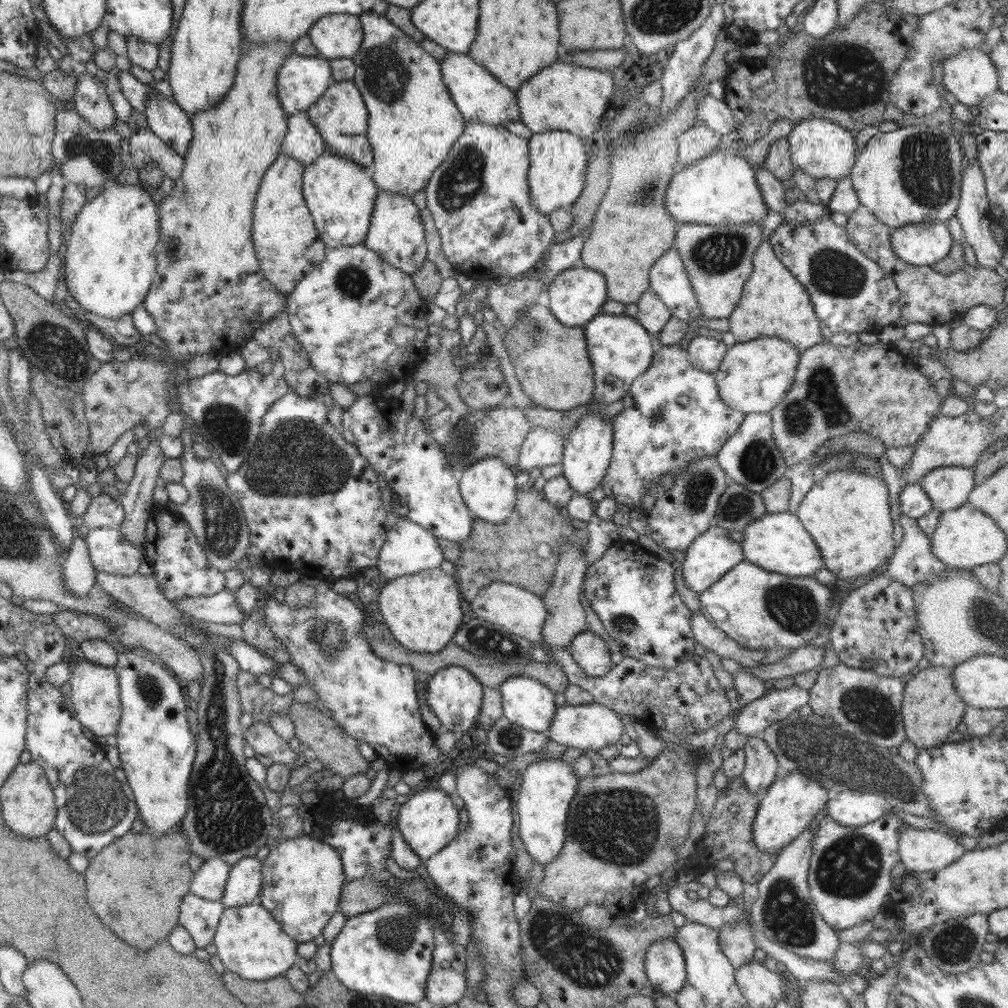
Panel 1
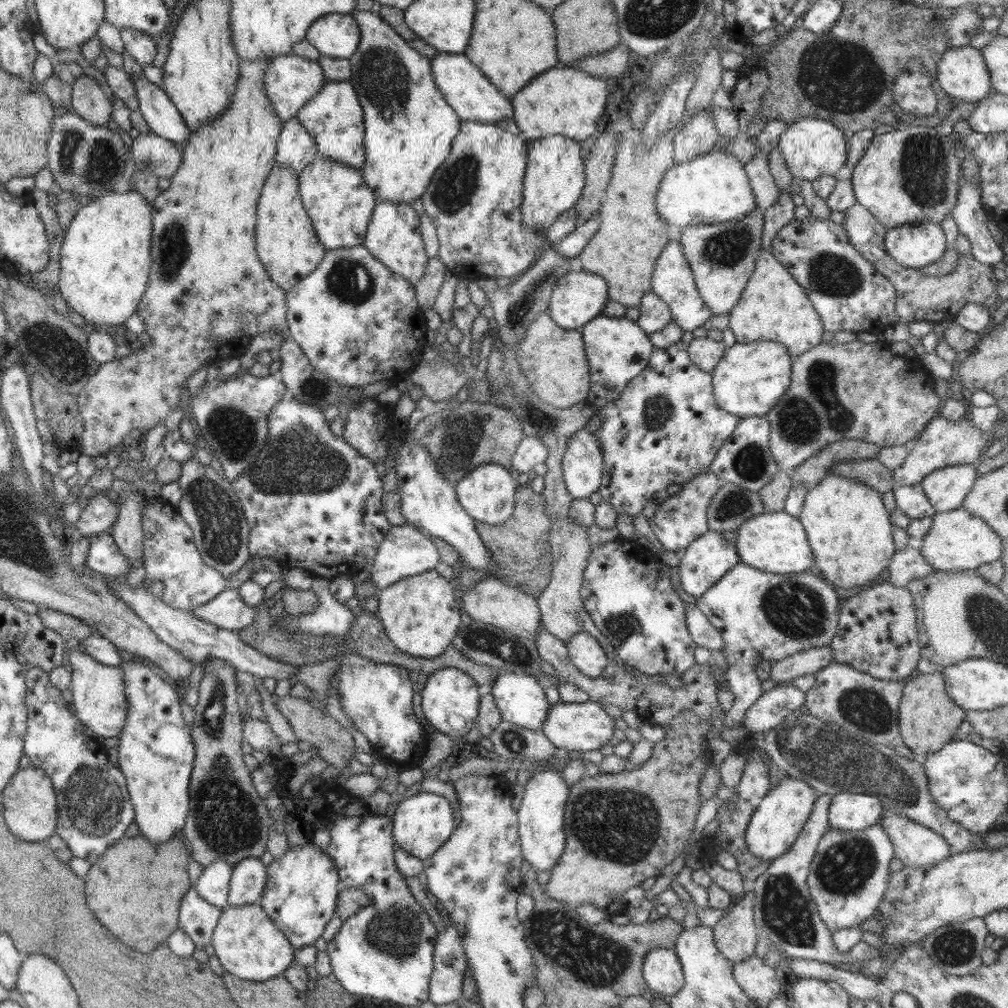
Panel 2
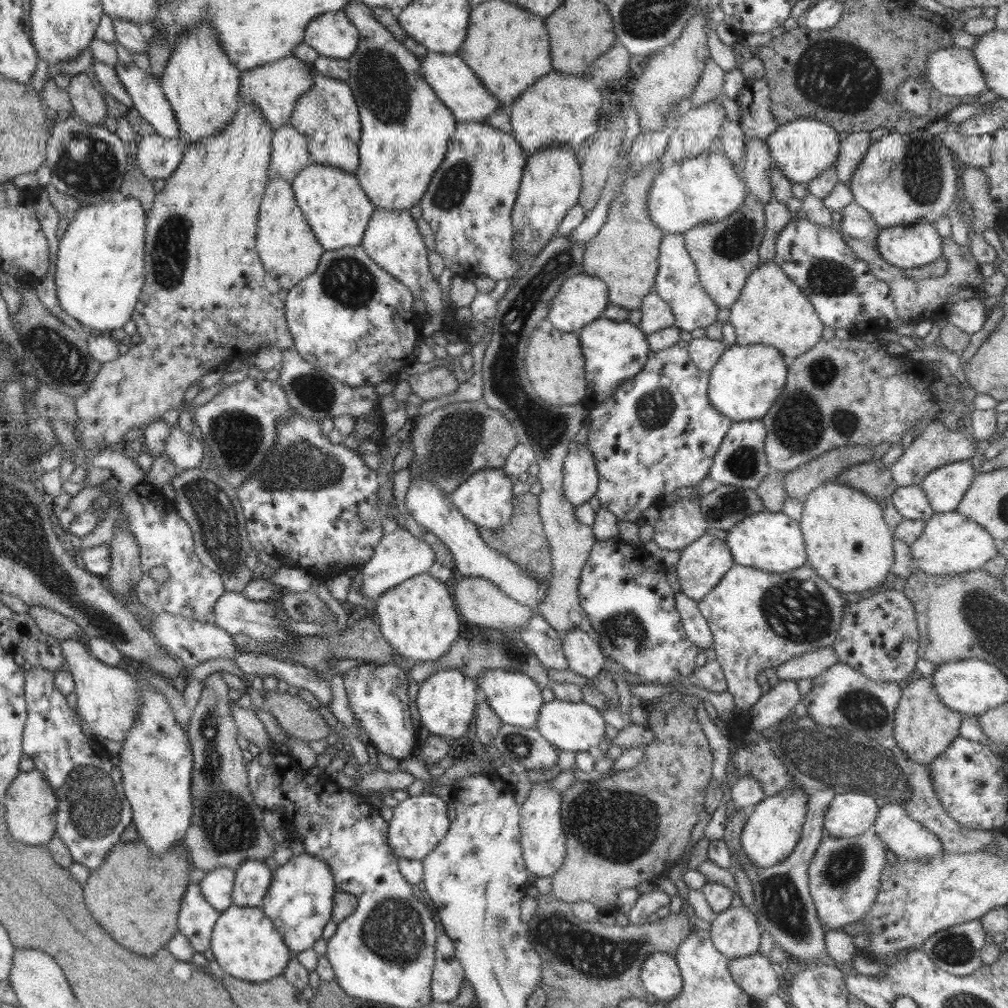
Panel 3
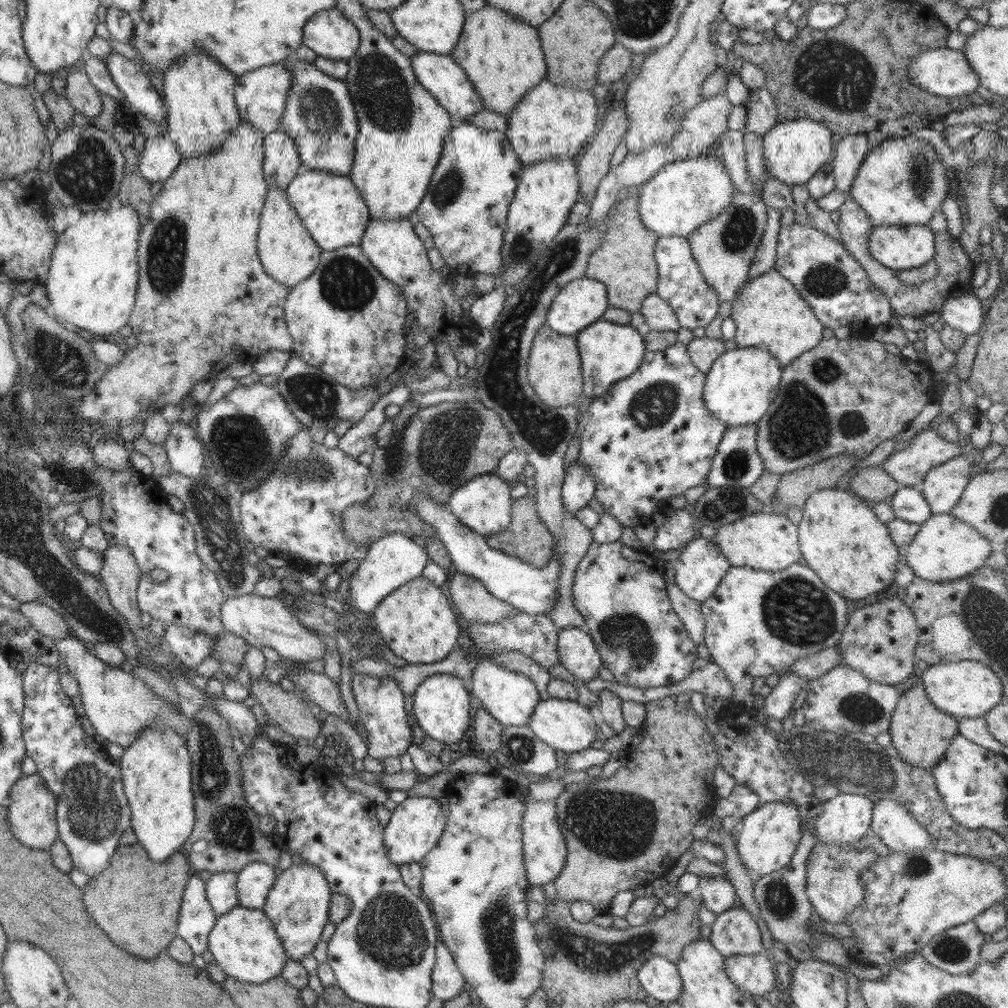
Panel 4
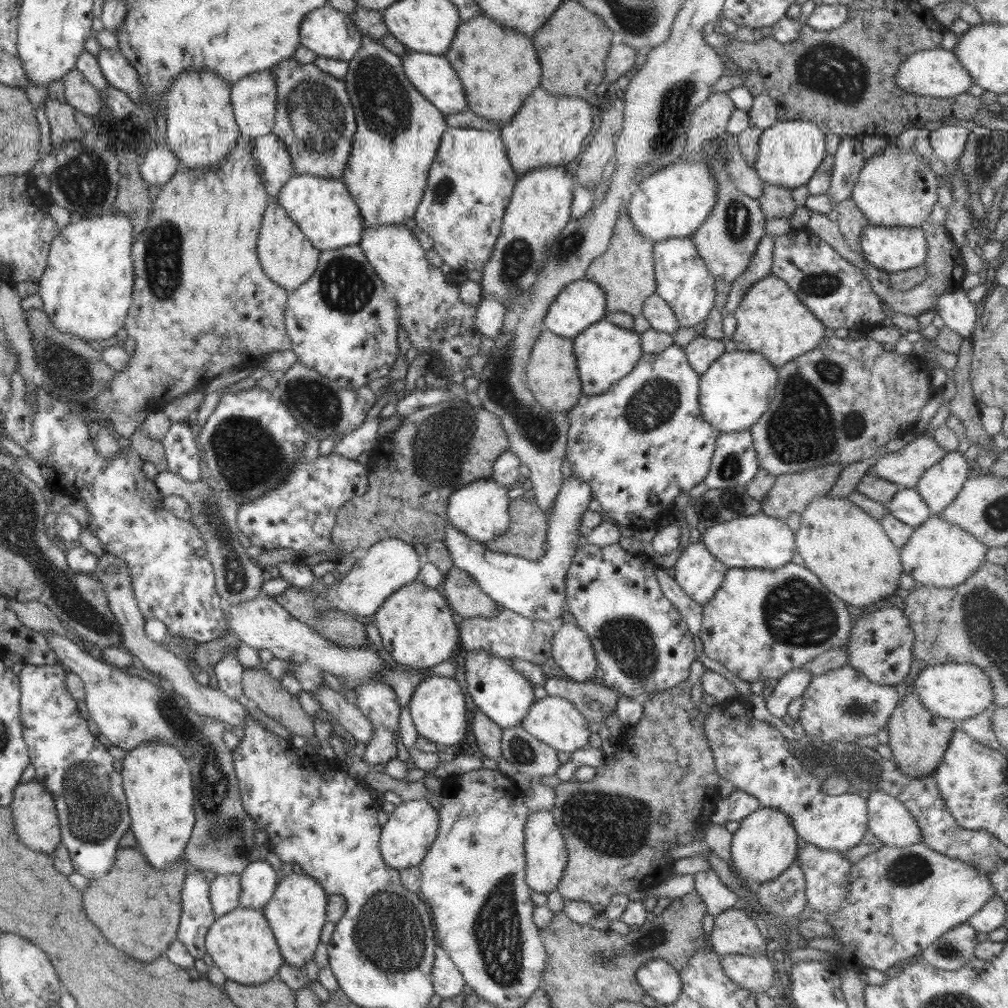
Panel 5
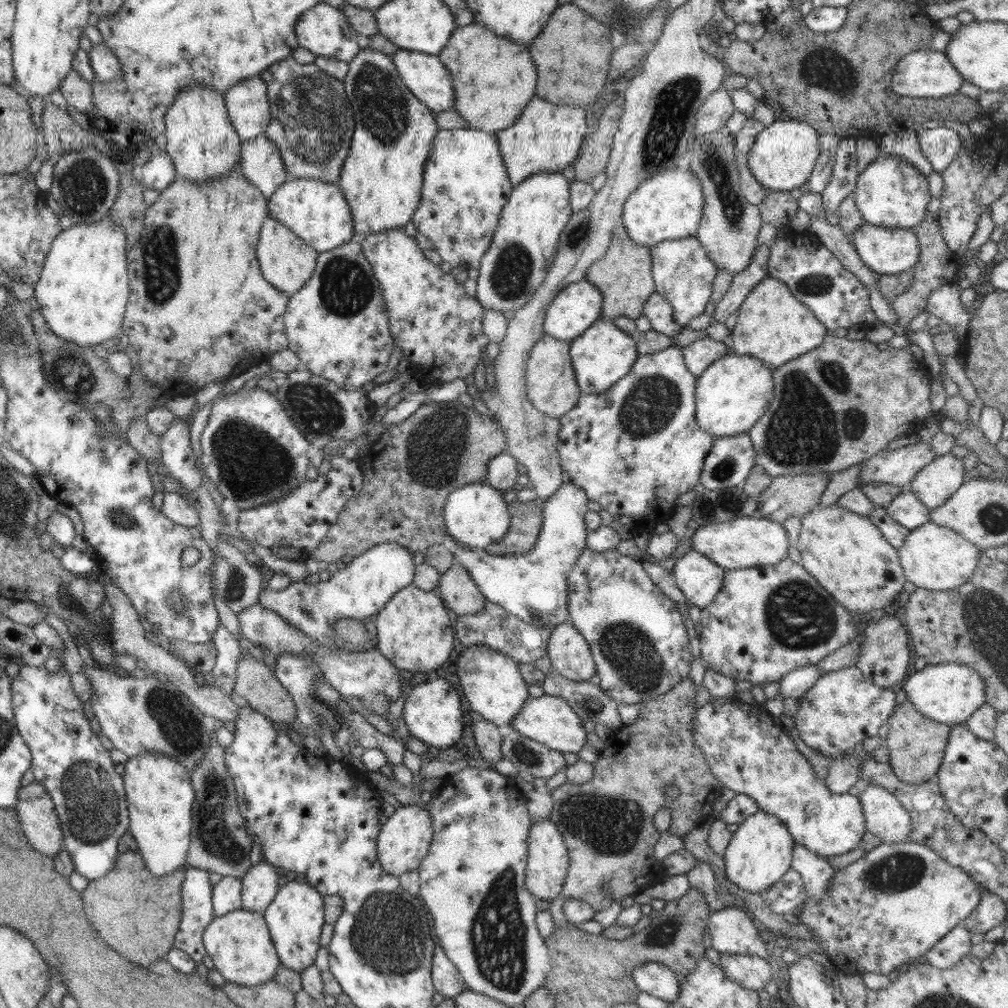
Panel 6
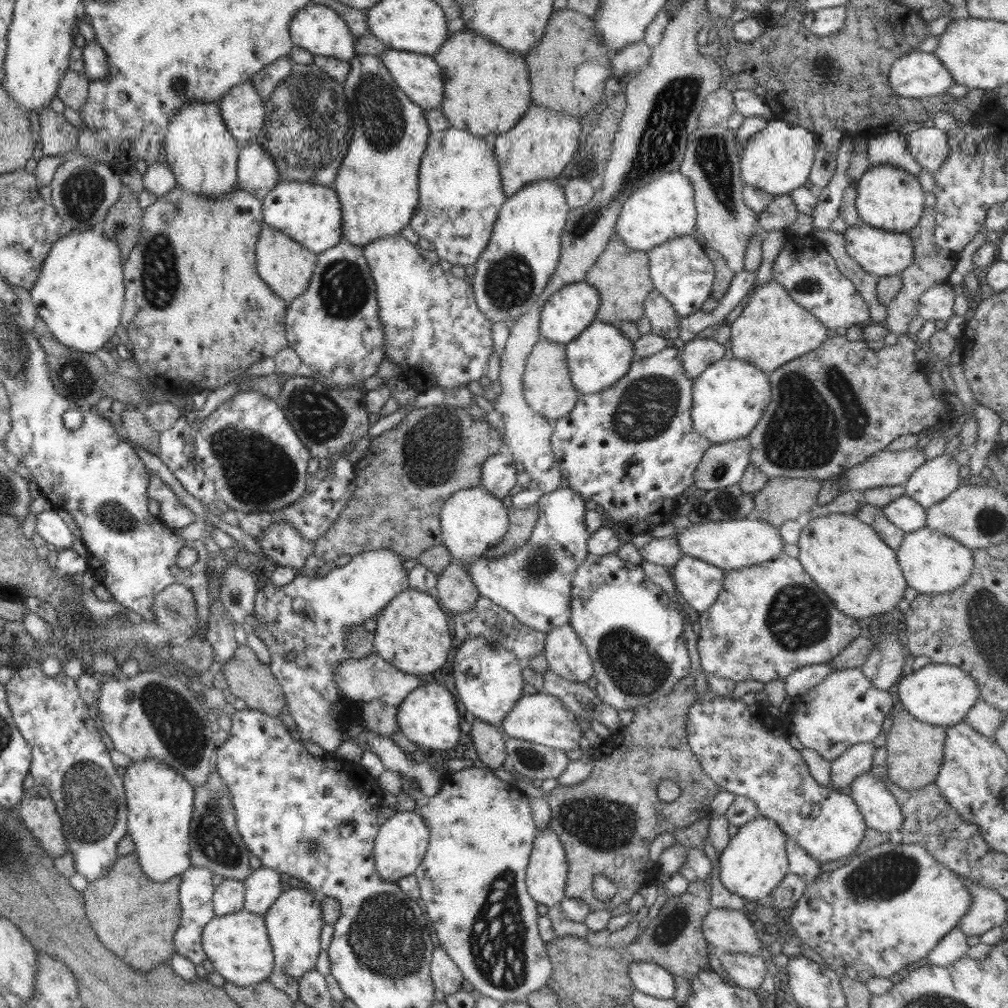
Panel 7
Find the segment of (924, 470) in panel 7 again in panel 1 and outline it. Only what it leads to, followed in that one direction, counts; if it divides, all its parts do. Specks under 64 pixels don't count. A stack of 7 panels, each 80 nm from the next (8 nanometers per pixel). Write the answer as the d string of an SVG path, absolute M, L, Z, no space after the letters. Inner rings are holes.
M941 466L927 472L918 482L928 498L932 501L932 506L936 510L947 511L960 508L967 504L970 491L975 487L975 474L973 469L959 466Z

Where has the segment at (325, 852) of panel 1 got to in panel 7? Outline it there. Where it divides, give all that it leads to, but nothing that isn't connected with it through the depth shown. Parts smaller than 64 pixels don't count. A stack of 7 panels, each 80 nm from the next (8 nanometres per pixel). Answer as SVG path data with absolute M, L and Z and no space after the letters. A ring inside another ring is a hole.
M304 886L282 891L276 902L263 917L272 945L275 970L299 979L309 970L314 970L321 949L320 937L324 926L323 912L319 901Z

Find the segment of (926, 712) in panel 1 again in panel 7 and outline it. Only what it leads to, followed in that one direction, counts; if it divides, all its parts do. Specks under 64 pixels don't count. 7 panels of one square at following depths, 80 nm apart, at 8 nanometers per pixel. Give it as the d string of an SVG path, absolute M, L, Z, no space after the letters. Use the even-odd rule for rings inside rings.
M901 707L892 710L891 716L892 726L890 731L886 732L885 738L888 752L887 775L896 786L904 790L916 790L934 783L944 760L946 727L920 722Z

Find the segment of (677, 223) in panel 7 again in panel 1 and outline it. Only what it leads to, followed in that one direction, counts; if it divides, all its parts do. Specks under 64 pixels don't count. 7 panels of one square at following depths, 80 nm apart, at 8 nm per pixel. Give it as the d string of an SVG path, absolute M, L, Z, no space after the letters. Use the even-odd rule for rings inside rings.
M717 151L694 164L678 166L666 190L664 206L680 224L759 225L768 212L760 187L756 185L754 167L732 151Z

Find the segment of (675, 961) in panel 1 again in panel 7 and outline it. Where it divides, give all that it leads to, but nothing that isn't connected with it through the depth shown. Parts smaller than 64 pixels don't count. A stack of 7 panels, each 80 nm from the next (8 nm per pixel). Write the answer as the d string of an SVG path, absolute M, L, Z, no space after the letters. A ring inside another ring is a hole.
M633 962L629 977L636 990L654 998L675 998L675 977L655 962Z

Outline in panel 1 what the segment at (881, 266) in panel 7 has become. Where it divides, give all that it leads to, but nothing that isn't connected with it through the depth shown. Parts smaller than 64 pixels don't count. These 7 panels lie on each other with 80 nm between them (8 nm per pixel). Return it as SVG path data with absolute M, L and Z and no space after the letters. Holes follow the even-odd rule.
M944 222L901 226L891 231L890 244L896 256L914 266L931 266L952 250L950 231Z

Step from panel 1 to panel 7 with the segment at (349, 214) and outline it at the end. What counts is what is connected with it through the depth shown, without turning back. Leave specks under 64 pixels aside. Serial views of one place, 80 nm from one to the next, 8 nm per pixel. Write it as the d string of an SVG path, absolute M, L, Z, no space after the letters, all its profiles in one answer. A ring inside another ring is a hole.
M288 181L261 199L262 218L273 229L286 233L304 248L319 255L343 240L343 212L338 195L332 187L314 183Z

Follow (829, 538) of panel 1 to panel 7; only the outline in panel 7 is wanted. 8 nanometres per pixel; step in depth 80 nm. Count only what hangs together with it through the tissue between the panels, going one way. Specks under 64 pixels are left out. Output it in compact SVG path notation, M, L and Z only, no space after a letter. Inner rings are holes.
M833 512L832 514L824 514L823 516L816 516L815 518L805 518L803 522L803 530L801 531L797 548L799 548L800 553L796 554L798 556L797 560L800 562L800 565L804 568L804 571L810 576L810 578L819 585L820 590L828 596L828 599L834 603L834 606L838 608L838 611L842 612L850 618L873 618L880 614L884 614L894 610L900 599L904 597L904 592L907 588L907 582L904 578L904 574L898 565L896 551L890 549L886 544L880 539L880 536L877 534L872 527L870 527L865 522L862 522L860 519L856 518L852 514L840 514L839 512Z

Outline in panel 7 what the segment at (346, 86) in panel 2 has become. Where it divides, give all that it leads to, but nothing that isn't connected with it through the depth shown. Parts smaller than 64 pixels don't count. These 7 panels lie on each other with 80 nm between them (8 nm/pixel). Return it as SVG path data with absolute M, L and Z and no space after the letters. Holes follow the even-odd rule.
M284 56L259 73L254 74L249 82L256 87L266 110L266 122L259 130L256 141L272 155L282 182L295 181L314 183L324 187L331 186L336 180L336 173L346 156L351 138L352 119L348 113L347 98L343 92L343 84L332 79L315 64L297 64L289 56Z

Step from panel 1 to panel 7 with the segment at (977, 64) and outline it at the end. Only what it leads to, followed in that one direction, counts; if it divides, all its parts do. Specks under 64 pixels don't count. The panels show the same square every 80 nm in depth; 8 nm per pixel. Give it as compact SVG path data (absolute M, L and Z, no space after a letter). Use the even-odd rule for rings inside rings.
M912 51L892 64L889 84L899 97L918 99L944 94L956 81L936 55Z

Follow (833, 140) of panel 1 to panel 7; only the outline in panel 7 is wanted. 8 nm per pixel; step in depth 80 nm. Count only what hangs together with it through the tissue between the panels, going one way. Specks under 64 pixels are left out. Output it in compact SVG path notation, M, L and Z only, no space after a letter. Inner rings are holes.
M768 120L764 130L750 137L741 148L740 178L744 184L764 190L773 196L787 195L808 180L817 147L817 134L784 120Z

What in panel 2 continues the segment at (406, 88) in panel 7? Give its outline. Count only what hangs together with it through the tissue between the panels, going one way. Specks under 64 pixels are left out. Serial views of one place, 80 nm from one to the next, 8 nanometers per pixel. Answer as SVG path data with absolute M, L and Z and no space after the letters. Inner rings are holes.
M440 53L431 58L434 83L444 95L446 102L460 118L460 121L496 124L504 118L513 118L514 108L511 99L502 95L496 86L492 85L482 70L472 65L466 56L453 53Z

